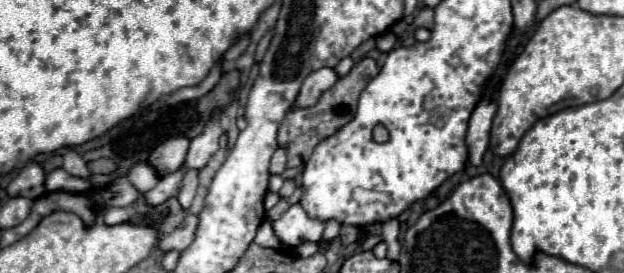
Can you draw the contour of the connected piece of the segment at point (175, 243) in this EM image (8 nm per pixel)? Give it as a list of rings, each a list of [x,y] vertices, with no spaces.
[[[188,213],[184,223],[172,231],[170,235],[166,235],[162,241],[160,241],[160,249],[162,251],[172,251],[172,249],[178,249],[178,251],[184,251],[186,247],[190,247],[190,243],[194,241],[194,233],[196,233],[196,227],[198,227],[198,217]]]

